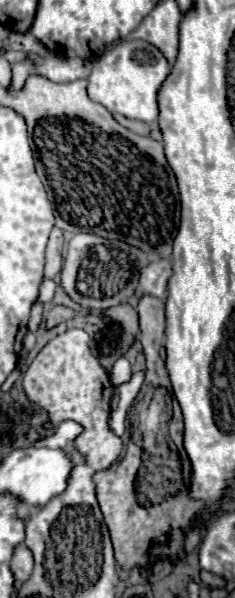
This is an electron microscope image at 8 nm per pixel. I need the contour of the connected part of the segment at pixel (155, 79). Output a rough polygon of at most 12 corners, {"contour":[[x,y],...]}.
{"contour":[[128,39],[94,61],[86,89],[110,113],[152,123],[170,65]]}

